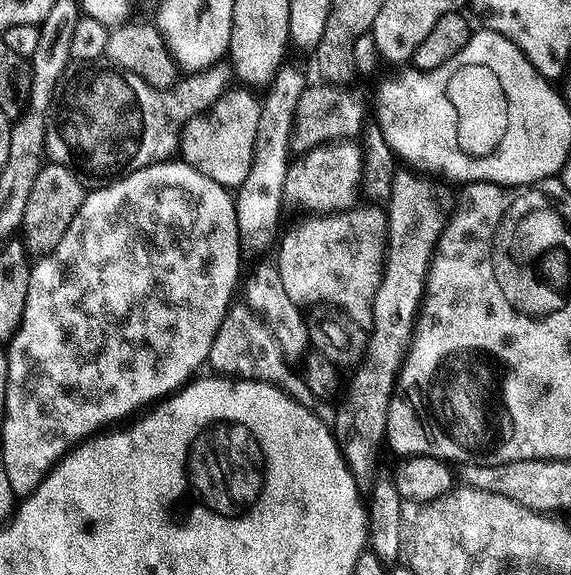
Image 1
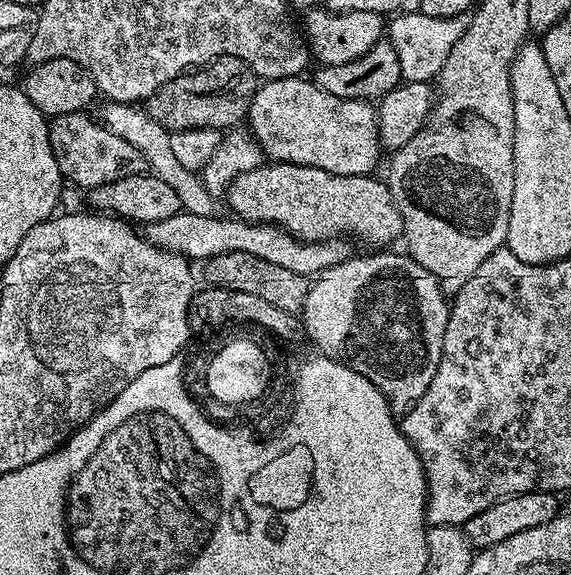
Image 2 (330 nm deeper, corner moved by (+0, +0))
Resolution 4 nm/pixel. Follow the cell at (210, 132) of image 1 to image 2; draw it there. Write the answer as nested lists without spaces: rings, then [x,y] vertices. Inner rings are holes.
[[[299,76],[261,83],[248,107],[246,128],[269,161],[314,166],[330,174],[375,173],[382,153],[380,123],[369,101],[334,98],[311,79]]]

